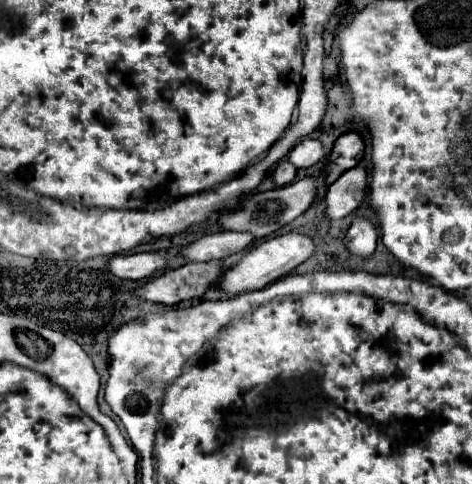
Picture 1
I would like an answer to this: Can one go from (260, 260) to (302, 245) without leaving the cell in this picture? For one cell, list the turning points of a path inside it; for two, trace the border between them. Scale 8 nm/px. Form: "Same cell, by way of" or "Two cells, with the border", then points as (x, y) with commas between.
Same cell, by way of (283, 251)

